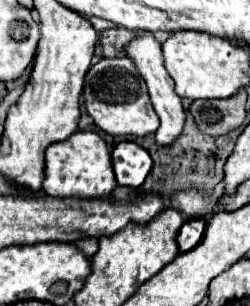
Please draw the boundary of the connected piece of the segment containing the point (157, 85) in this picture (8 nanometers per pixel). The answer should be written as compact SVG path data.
M142 31L142 33L138 33L138 39L134 39L134 41L126 47L126 55L136 63L140 75L142 75L144 81L148 83L148 91L150 91L152 105L154 105L158 117L160 117L160 127L158 127L158 131L156 131L156 143L162 145L162 147L168 147L168 145L176 143L178 137L182 135L184 121L186 121L186 113L184 113L184 107L182 107L182 99L180 99L180 97L176 95L176 91L174 91L174 81L170 79L168 71L164 69L160 43L154 39L154 35L150 35L148 31Z

